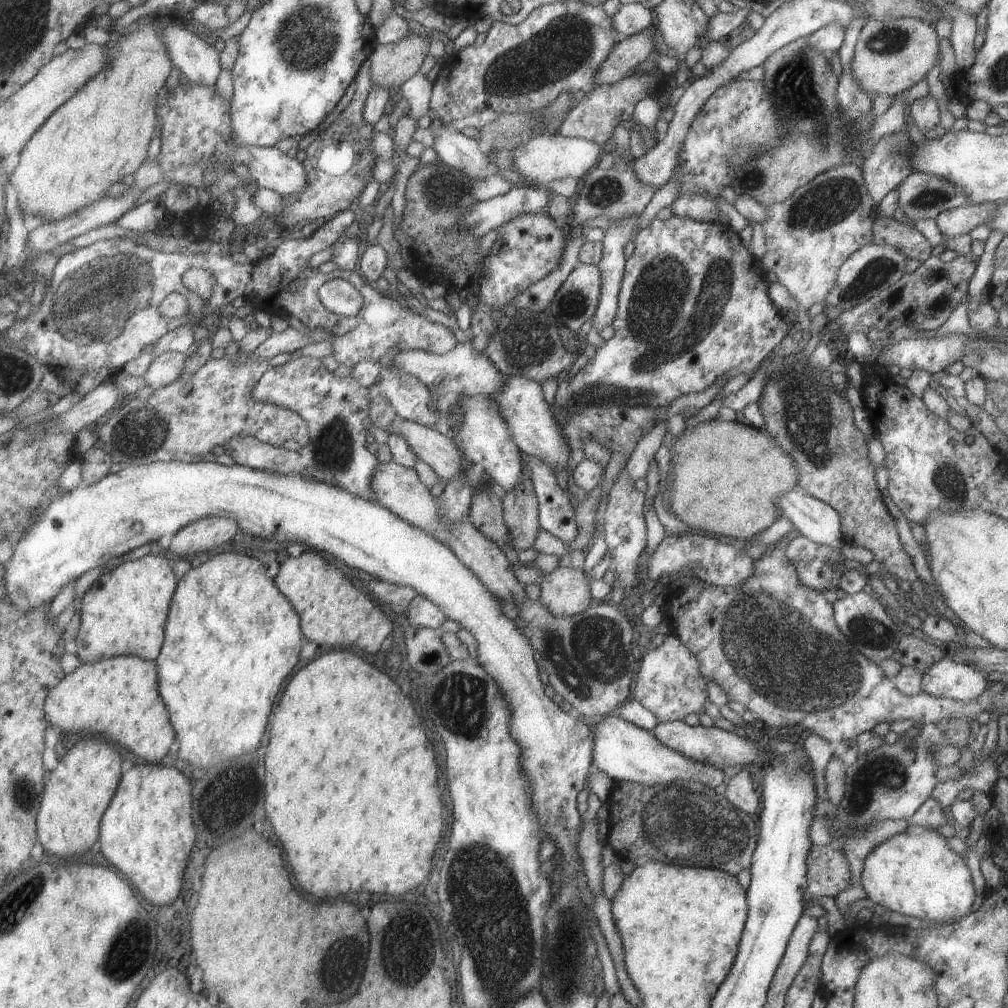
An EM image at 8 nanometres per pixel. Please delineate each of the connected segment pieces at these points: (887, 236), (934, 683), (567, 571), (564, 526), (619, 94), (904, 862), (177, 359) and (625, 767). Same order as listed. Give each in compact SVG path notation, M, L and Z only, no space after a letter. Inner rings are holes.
M876 209L871 217L871 243L874 245L893 246L906 259L915 259L921 263L931 256L929 242L911 223L899 224L892 216L880 218Z
M947 655L929 666L920 679L920 690L935 697L969 702L989 687L985 675Z
M557 566L541 576L540 587L541 594L538 600L552 616L565 617L581 613L591 602L589 580L583 570Z
M529 454L521 456L521 467L527 470L538 503L538 526L561 541L569 542L577 536L575 502L557 486L554 472L541 460Z
M653 70L653 72L633 72L625 76L619 82L596 85L591 92L581 94L575 101L575 104L565 115L561 126L559 126L557 133L563 137L583 138L584 140L591 140L595 144L602 147L607 139L612 136L611 133L618 123L623 120L631 119L634 104L649 95L653 86L664 87L663 74L662 81L659 82L660 72Z
M913 824L908 825L904 831L881 841L864 856L860 870L860 883L866 894L865 897L879 906L884 906L888 912L897 912L897 914L914 916L919 919L926 918L934 923L938 922L935 926L961 918L961 914L969 912L969 907L975 897L971 873L963 863L961 855L953 852L946 838L937 833L935 829Z
M163 352L154 359L144 373L147 386L158 389L172 384L186 370L187 355L181 352Z
M616 713L601 718L591 728L593 728L591 766L597 771L605 772L612 780L639 783L643 786L667 786L679 780L691 780L703 784L705 788L714 789L723 783L725 778L717 766L685 758L683 754L657 742L651 731L637 728L621 719Z

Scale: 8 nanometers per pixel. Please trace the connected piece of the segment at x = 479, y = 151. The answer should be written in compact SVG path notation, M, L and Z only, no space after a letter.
M451 124L437 126L431 148L437 160L474 178L485 178L492 174L486 152L475 142L457 132Z

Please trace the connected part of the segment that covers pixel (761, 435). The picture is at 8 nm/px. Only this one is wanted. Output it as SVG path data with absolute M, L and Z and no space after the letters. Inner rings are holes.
M715 417L712 420L706 422L699 422L697 426L684 430L683 434L678 438L675 438L670 446L670 459L673 462L671 466L671 474L673 474L673 480L671 480L671 490L669 490L669 500L667 500L667 508L672 515L679 518L683 524L686 524L691 530L696 532L704 531L704 534L713 535L720 539L728 540L729 538L737 538L737 540L751 540L755 536L758 536L761 532L765 531L775 522L781 514L781 510L777 510L777 506L773 504L773 500L783 494L783 492L789 492L793 488L797 487L797 470L793 466L793 460L779 448L779 444L773 440L773 436L769 436L765 430L759 428L753 428L745 424L739 424L739 422L726 422L722 418Z

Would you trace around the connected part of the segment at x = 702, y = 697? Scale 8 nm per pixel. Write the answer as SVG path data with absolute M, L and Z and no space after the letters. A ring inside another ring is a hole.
M671 631L661 646L648 647L638 663L631 698L649 710L658 722L683 721L687 714L704 712L708 701L705 678L699 672L695 656L689 652Z

